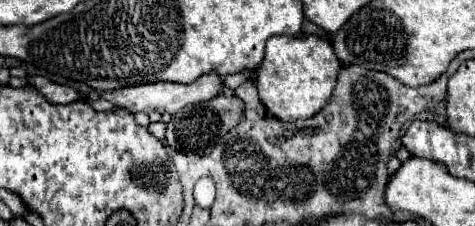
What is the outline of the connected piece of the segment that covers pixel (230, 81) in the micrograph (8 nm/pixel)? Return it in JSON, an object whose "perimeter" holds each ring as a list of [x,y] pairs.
{"perimeter":[[[243,71],[243,73],[233,73],[233,75],[227,75],[223,77],[223,83],[225,83],[225,89],[237,89],[243,81],[251,79],[253,77],[253,71]]]}

